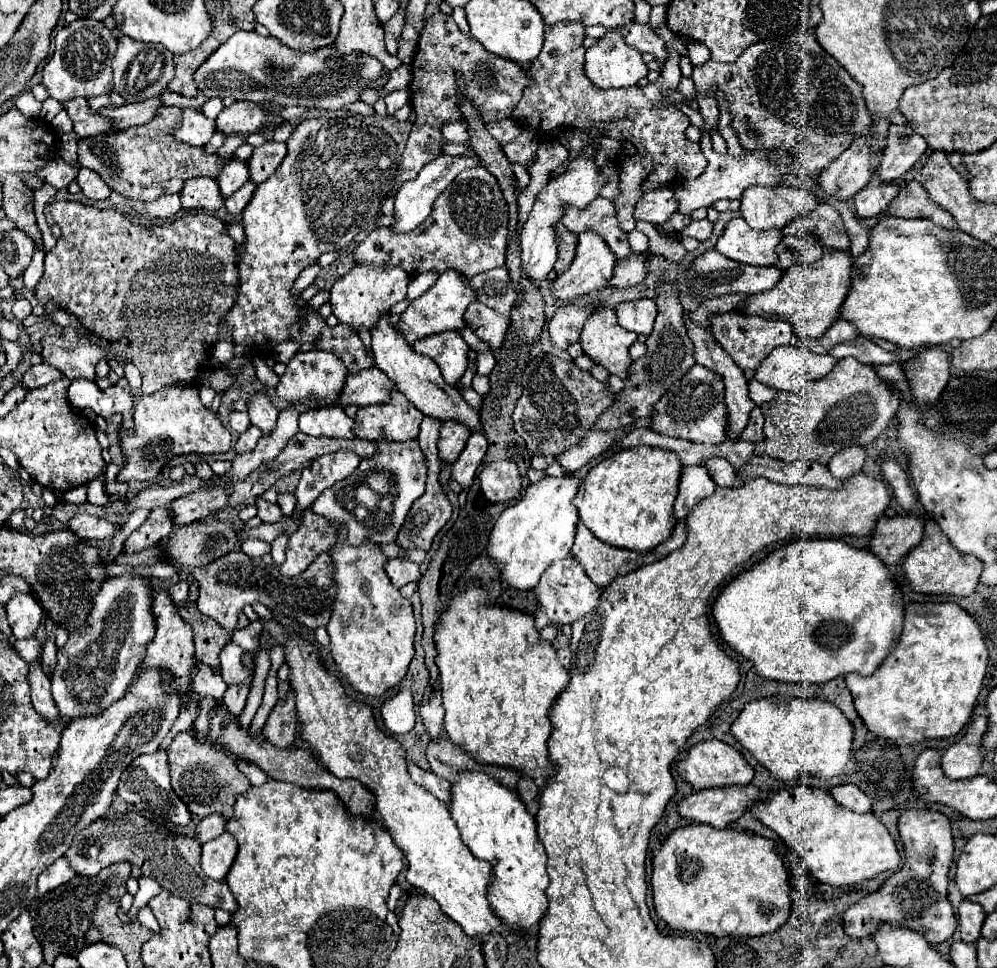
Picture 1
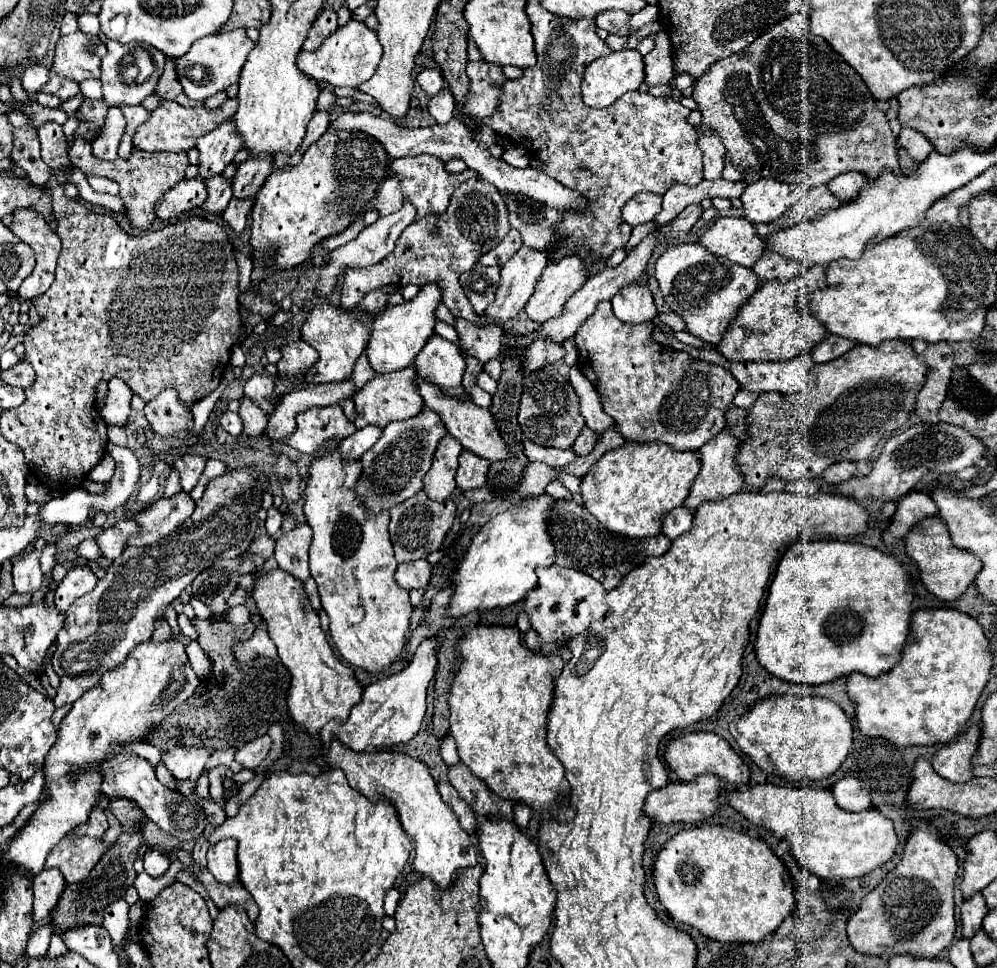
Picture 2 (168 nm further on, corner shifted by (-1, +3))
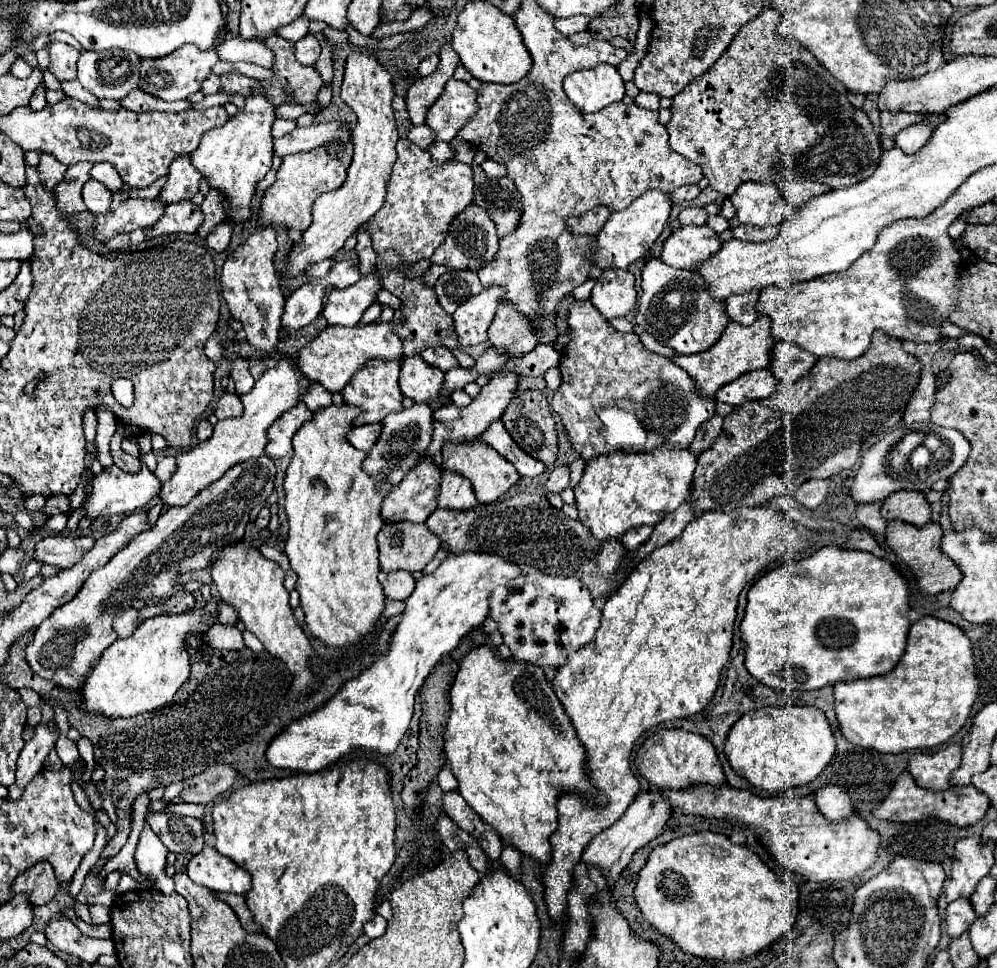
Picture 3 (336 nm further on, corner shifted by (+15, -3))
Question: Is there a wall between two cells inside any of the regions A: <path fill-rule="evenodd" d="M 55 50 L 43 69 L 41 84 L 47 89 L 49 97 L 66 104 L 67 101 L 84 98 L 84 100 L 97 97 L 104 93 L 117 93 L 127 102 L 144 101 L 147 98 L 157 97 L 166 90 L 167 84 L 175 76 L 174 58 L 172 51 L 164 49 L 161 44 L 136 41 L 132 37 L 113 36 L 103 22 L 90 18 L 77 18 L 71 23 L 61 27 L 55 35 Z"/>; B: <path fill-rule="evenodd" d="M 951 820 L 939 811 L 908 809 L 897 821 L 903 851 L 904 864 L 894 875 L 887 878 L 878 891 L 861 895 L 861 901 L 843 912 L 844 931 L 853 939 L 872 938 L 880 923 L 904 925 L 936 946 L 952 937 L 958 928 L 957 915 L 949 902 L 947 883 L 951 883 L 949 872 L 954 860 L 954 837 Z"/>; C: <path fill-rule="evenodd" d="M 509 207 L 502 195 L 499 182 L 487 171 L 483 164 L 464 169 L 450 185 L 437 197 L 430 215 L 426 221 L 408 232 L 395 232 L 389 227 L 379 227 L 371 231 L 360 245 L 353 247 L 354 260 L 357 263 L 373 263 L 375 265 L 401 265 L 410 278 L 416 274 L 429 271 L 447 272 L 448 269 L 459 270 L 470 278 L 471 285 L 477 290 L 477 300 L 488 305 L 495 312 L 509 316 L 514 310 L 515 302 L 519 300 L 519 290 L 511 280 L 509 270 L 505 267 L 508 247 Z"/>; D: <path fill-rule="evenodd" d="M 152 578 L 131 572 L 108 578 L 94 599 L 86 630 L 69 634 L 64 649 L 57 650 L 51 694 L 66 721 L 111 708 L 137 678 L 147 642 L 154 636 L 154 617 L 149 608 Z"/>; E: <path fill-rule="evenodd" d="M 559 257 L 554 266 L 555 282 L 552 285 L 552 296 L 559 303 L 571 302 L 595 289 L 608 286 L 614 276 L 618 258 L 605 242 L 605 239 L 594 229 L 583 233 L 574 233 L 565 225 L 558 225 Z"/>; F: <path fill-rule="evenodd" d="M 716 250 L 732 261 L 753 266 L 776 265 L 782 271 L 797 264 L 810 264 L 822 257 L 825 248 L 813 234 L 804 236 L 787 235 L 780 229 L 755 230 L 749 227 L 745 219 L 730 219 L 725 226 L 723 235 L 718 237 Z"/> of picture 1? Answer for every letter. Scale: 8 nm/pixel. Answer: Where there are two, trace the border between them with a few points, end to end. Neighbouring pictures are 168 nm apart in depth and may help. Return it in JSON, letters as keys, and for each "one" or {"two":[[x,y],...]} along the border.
{"A":{"two":[[118,39],[118,47],[111,63],[113,91]]},"B":"one","C":{"two":[[504,266],[478,272],[470,278]]},"D":"one","E":{"two":[[578,233],[574,258],[570,265],[556,276]]},"F":{"two":[[783,235],[775,248],[778,254],[776,264]]}}

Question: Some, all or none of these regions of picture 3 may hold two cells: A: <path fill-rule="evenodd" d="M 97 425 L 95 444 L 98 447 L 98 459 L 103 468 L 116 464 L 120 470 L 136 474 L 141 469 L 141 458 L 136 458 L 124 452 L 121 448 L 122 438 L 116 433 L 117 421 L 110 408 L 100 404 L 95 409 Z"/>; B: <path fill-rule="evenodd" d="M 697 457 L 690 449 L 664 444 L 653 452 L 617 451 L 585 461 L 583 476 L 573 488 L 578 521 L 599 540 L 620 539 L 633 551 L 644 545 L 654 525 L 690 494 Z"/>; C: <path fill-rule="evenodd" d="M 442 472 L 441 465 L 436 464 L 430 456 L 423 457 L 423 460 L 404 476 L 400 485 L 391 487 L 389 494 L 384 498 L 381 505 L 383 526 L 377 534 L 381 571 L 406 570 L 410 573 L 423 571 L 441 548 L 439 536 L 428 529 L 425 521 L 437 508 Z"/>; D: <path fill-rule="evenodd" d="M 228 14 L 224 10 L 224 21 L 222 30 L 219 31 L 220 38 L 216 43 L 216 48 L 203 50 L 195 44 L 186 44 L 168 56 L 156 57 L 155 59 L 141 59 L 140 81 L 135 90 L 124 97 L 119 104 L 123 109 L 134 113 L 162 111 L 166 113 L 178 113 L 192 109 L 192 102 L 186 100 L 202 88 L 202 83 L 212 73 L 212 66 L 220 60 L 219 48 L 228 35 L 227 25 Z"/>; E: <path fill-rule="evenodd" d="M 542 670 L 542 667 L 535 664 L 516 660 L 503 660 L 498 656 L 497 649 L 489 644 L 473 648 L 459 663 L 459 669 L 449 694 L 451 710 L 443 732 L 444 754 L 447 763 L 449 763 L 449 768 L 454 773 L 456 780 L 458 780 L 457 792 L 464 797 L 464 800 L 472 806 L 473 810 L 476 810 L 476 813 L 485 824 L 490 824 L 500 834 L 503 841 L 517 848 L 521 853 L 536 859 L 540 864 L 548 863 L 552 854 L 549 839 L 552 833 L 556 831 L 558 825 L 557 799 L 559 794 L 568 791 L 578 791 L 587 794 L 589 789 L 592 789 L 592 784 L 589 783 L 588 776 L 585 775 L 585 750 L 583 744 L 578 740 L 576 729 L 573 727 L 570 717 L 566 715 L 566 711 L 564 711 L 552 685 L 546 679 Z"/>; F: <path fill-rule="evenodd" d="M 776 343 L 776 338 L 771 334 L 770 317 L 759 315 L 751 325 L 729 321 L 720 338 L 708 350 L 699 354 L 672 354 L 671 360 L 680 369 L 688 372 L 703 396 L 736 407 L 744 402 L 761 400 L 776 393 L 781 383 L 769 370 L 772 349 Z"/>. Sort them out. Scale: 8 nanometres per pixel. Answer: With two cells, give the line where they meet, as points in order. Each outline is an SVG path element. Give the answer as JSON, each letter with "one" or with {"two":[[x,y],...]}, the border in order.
{"A":{"two":[[115,431],[109,439],[109,454],[113,462]]},"B":{"two":[[653,526],[642,524],[632,527],[618,538]]},"C":{"two":[[424,521],[394,520],[383,523]]},"D":{"two":[[137,88],[139,87],[148,94],[168,101],[185,99]]},"E":"one","F":{"two":[[768,369],[761,368],[746,371],[720,387],[714,393],[715,398]]}}

